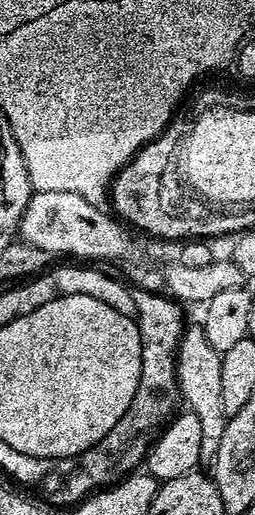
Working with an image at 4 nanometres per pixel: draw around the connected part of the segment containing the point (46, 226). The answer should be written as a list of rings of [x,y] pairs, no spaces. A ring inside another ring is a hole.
[[[33,191],[21,213],[19,235],[25,243],[45,251],[49,257],[74,255],[77,261],[121,259],[133,247],[130,232],[112,214],[104,215],[101,210],[98,204],[88,203],[84,195]]]

